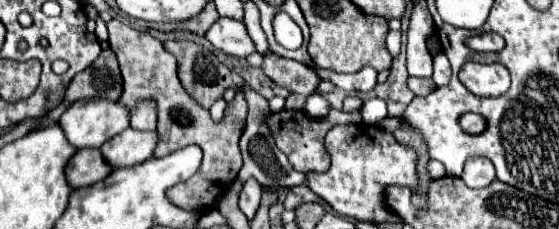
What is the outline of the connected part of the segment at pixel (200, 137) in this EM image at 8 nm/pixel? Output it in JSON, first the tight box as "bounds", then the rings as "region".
{"bounds":[106,19,248,211],"region":[[[118,19],[106,21],[106,27],[110,33],[110,49],[118,57],[122,79],[124,79],[124,93],[120,101],[126,103],[130,109],[140,99],[154,99],[158,103],[158,137],[160,139],[158,139],[154,157],[170,155],[186,145],[198,145],[204,151],[204,159],[196,175],[190,177],[186,183],[180,183],[176,189],[172,189],[168,193],[168,199],[174,205],[184,207],[184,209],[196,209],[196,211],[210,209],[214,201],[218,199],[218,195],[234,183],[242,167],[238,139],[246,125],[246,111],[248,111],[244,95],[238,91],[234,101],[226,107],[224,117],[220,121],[214,121],[210,113],[204,107],[200,107],[182,87],[178,79],[178,63],[174,55],[170,55],[164,49],[160,39],[152,37],[150,33],[136,31]]]}

